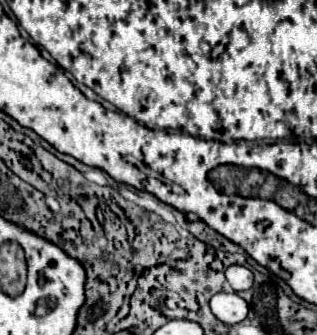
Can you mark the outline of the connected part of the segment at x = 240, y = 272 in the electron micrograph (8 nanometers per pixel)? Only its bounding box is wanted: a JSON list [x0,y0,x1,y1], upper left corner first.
[225,265,253,291]

